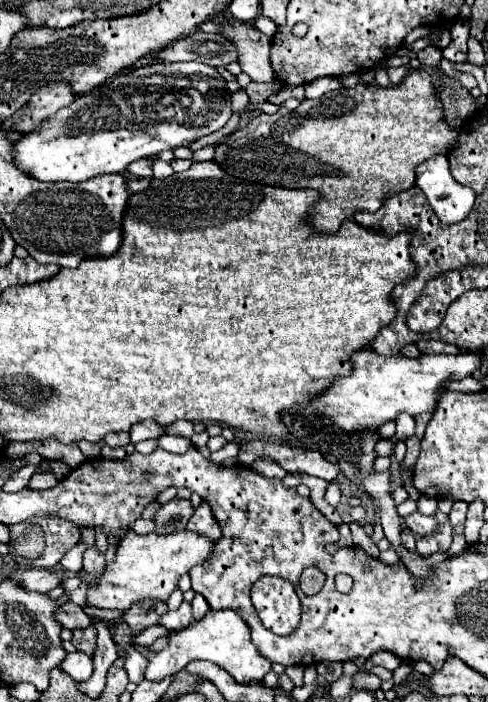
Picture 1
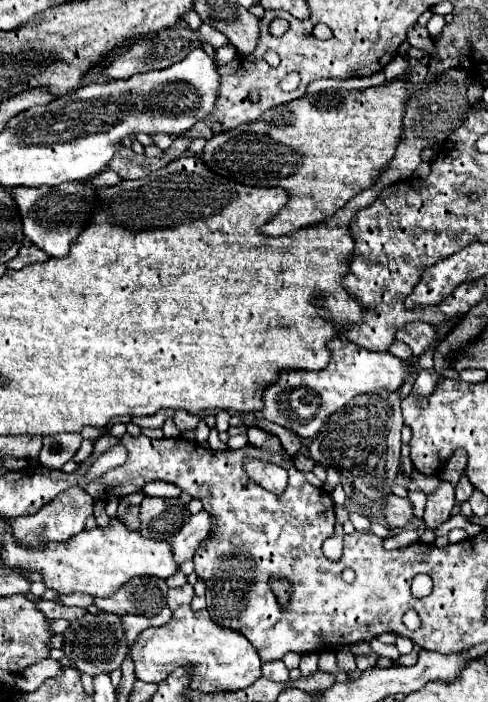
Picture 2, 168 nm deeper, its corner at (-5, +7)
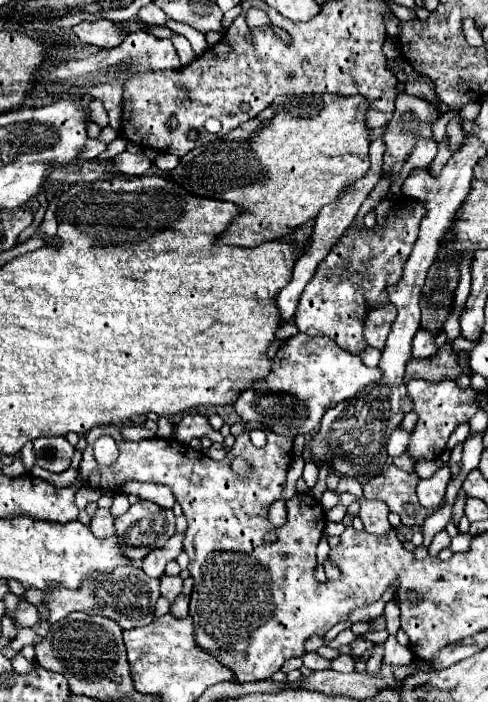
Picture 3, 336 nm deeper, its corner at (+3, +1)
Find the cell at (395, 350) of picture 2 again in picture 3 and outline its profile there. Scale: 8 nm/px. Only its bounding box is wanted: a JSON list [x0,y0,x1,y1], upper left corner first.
[360,347,382,367]

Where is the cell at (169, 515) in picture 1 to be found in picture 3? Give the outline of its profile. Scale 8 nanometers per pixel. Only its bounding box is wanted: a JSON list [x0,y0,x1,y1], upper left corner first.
[116,501,176,561]

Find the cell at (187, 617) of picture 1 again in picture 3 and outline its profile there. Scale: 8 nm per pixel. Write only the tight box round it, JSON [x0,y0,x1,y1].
[160,575,182,603]

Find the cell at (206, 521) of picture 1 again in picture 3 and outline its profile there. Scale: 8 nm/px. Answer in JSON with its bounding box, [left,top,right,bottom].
[142,533,184,579]

